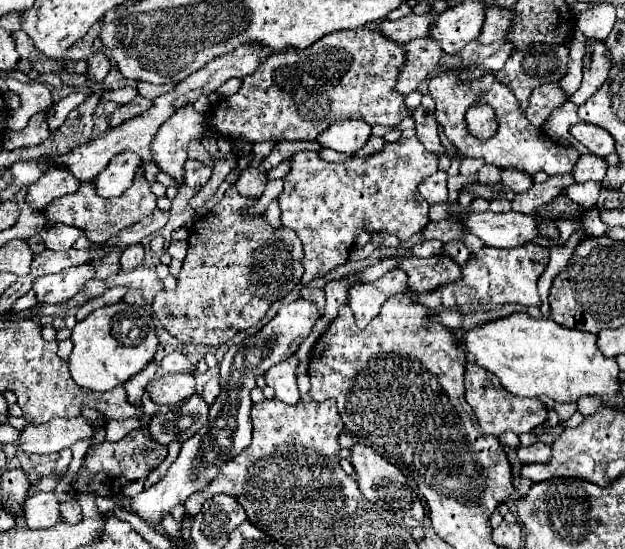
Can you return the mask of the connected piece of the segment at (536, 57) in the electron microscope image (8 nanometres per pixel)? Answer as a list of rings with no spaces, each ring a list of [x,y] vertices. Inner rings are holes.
[[[536,42],[536,44],[530,44],[528,50],[514,50],[514,54],[506,60],[506,66],[502,70],[494,72],[494,78],[500,80],[502,84],[510,86],[510,90],[514,92],[518,102],[524,102],[524,100],[528,100],[530,92],[536,86],[542,86],[548,82],[560,82],[566,74],[566,62],[568,62],[568,48],[564,44]]]

